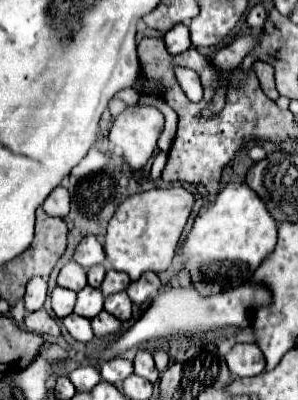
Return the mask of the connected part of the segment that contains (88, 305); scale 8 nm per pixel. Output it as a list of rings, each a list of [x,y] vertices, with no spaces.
[[[86,285],[82,291],[78,291],[74,313],[92,319],[94,315],[98,315],[102,311],[102,303],[104,303],[104,297],[102,297],[100,289],[94,289],[94,287]]]

